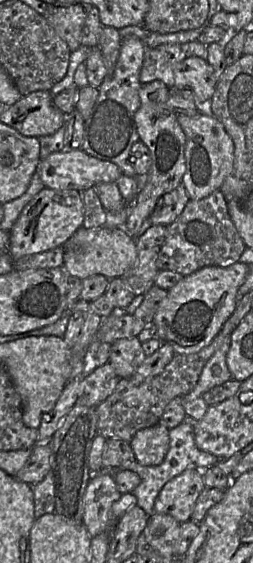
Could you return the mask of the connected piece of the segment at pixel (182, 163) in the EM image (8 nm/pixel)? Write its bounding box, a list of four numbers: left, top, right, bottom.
[124,80,186,238]

